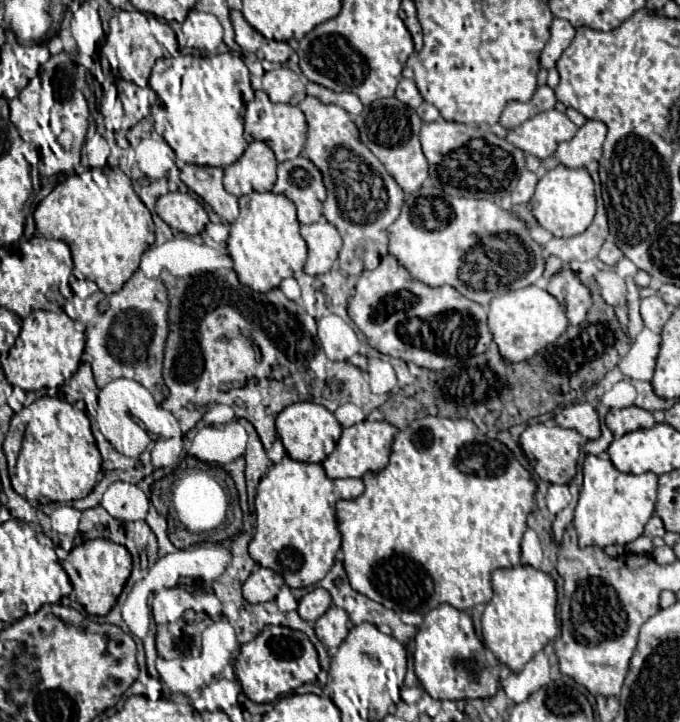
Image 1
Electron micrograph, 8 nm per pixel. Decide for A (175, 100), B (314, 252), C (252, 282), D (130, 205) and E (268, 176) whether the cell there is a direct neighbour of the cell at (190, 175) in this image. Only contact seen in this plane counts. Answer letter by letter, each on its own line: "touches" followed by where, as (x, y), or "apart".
A: touches (204, 165)
B: apart
C: touches (238, 211)
D: apart
E: touches (225, 188)

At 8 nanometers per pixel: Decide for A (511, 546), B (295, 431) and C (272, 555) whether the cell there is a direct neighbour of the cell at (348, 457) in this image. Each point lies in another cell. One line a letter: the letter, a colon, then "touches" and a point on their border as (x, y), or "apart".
A: touches (388, 459)
B: touches (335, 445)
C: touches (337, 478)

